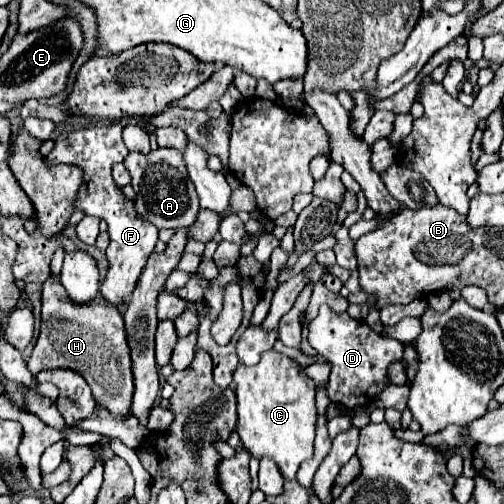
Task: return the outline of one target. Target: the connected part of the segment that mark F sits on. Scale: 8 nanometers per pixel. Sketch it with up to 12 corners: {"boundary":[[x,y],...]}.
{"boundary":[[120,122],[58,132],[48,166],[84,172],[74,210],[108,224],[100,292],[122,306],[158,228],[112,178]]}

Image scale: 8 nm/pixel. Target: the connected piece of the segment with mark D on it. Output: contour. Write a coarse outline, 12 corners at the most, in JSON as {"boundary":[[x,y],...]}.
{"boundary":[[322,304],[310,344],[328,396],[364,406],[388,386],[398,340]]}

